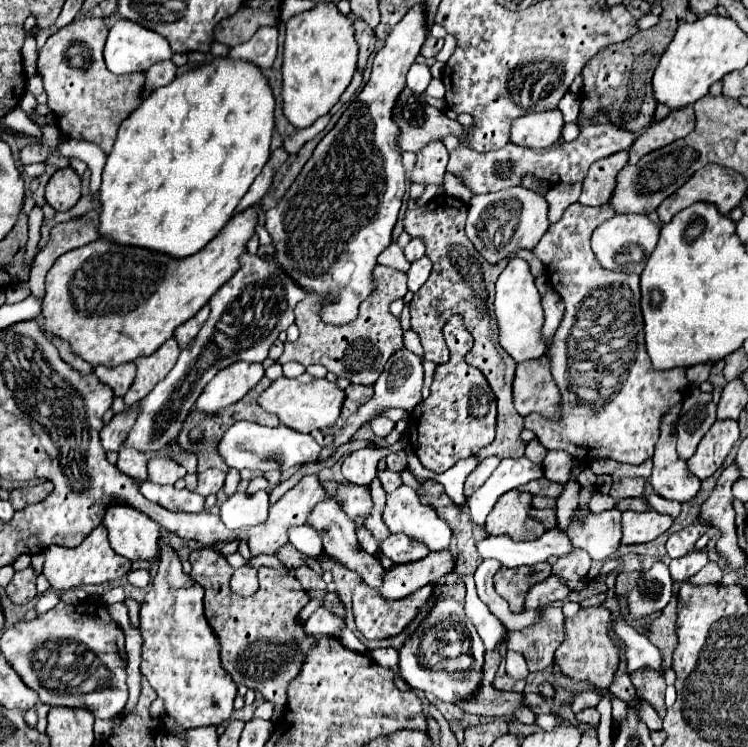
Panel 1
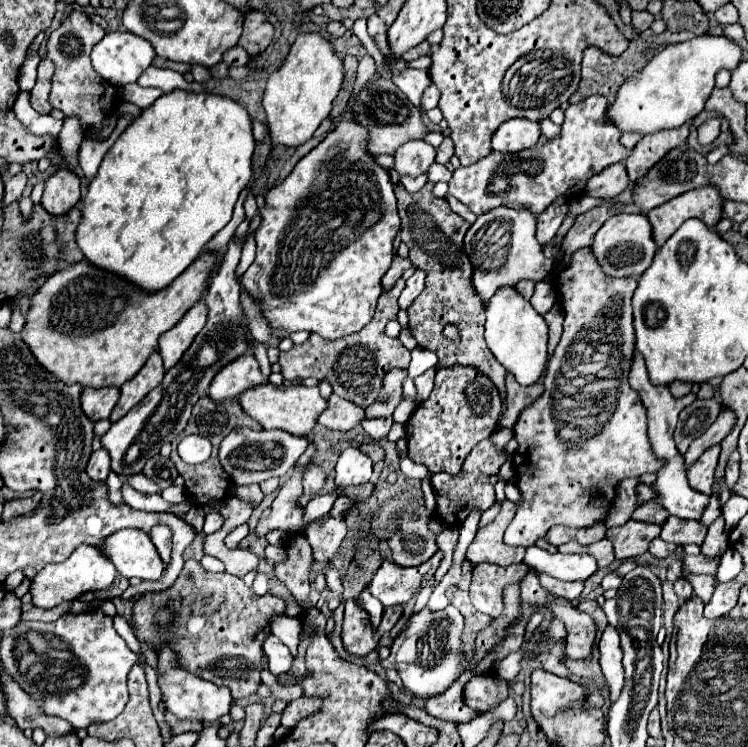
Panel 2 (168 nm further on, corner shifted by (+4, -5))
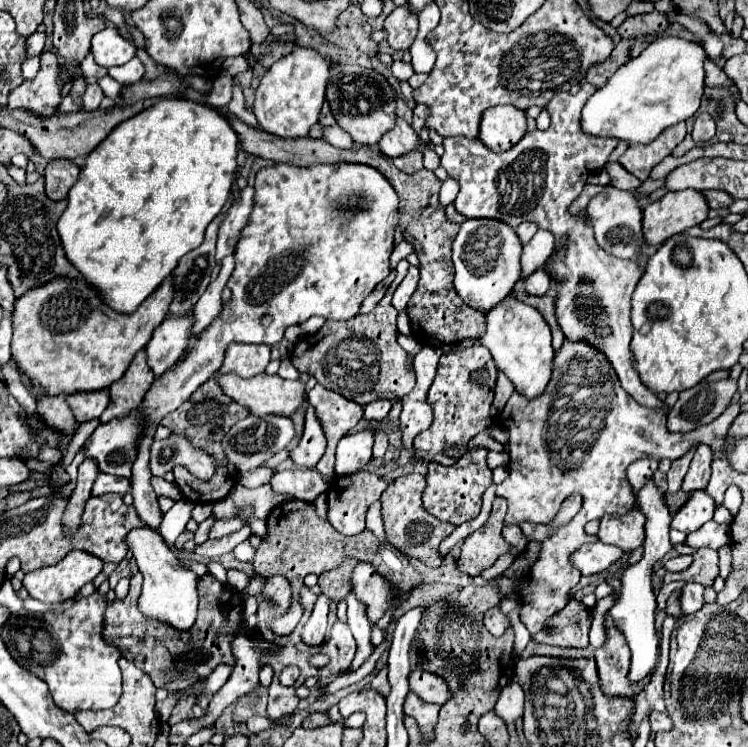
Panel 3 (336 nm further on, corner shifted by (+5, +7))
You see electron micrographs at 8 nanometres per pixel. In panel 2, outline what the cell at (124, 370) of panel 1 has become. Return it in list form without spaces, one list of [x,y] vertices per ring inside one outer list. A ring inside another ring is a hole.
[[[107,386],[107,388],[83,388],[81,394],[81,406],[83,412],[93,418],[95,422],[101,418],[109,418],[111,410],[115,408],[119,400],[119,388]]]

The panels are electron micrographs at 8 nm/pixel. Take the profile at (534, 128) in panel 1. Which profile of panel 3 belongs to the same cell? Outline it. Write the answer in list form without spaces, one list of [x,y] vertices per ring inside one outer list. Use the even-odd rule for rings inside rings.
[[[494,106],[482,114],[478,140],[492,152],[512,148],[526,134],[526,116],[512,106]]]

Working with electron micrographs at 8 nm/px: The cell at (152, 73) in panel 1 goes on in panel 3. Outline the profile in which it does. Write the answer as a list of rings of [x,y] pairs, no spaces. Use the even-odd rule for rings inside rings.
[[[132,58],[130,62],[126,62],[122,66],[108,68],[108,74],[120,84],[132,84],[132,82],[138,82],[144,76],[144,66],[138,58]]]

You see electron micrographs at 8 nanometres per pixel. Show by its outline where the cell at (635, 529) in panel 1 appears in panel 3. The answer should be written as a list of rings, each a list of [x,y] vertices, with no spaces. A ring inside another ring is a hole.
[[[634,508],[626,516],[602,516],[598,540],[604,544],[612,544],[622,548],[624,552],[632,552],[634,548],[644,544],[644,514]]]

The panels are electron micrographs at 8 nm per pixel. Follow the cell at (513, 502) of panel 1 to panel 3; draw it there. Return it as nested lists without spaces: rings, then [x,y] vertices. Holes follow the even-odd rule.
[[[496,498],[488,522],[474,534],[470,534],[458,558],[458,568],[468,576],[480,576],[484,568],[490,568],[502,554],[508,552],[508,542],[502,536],[502,524],[506,516],[506,500]]]

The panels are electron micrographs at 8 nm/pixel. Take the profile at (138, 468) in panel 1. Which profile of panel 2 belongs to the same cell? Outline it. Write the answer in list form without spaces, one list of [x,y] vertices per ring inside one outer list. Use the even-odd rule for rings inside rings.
[[[141,472],[137,476],[127,476],[125,482],[131,484],[139,492],[159,492],[159,486],[151,478],[147,478],[145,474],[141,474]]]

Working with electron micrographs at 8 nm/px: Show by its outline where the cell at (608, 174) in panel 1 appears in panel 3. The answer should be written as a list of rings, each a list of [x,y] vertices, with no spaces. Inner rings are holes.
[[[608,162],[606,170],[610,174],[610,184],[624,190],[624,192],[636,192],[640,188],[640,180],[626,172],[618,162]]]

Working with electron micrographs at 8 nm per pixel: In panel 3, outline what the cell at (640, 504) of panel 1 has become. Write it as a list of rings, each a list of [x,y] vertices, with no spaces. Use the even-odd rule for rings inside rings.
[[[676,492],[674,496],[670,496],[670,494],[666,494],[666,504],[668,504],[668,510],[670,510],[670,514],[674,514],[674,512],[678,512],[678,508],[682,508],[682,504],[686,502],[690,498],[690,494],[686,494],[686,492]]]

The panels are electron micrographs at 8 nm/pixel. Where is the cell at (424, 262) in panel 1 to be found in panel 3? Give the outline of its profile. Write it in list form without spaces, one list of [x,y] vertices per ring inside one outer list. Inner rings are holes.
[[[410,266],[406,278],[400,282],[400,286],[396,288],[394,298],[392,298],[392,306],[394,306],[398,312],[402,312],[402,310],[406,308],[410,296],[412,296],[414,290],[416,290],[416,284],[418,284],[418,268]]]

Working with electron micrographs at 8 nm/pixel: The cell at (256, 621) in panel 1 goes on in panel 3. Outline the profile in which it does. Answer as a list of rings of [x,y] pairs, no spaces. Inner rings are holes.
[[[142,574],[130,578],[130,592],[126,598],[116,598],[104,612],[104,640],[114,644],[122,656],[142,668],[156,688],[164,688],[170,694],[190,688],[194,682],[206,678],[216,666],[230,664],[234,666],[232,656],[232,638],[236,628],[242,624],[242,600],[234,588],[228,588],[214,580],[214,576],[204,576],[198,580],[200,608],[198,616],[202,622],[194,624],[188,632],[174,630],[162,622],[146,620],[138,608],[138,596],[141,594]]]

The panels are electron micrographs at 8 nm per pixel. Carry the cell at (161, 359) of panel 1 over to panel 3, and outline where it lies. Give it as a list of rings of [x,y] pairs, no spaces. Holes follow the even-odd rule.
[[[140,350],[130,362],[124,376],[108,388],[110,404],[100,416],[100,424],[106,424],[114,418],[122,418],[128,412],[132,412],[142,402],[144,394],[152,386],[152,380],[154,380],[154,374],[146,366],[146,352]]]

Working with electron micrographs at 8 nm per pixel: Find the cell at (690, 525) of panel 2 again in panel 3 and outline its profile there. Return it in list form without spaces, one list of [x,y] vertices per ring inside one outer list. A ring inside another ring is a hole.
[[[714,520],[706,522],[698,532],[694,532],[692,542],[688,542],[688,546],[692,548],[712,548],[712,550],[718,550],[726,544],[730,544],[730,526],[716,524]]]

